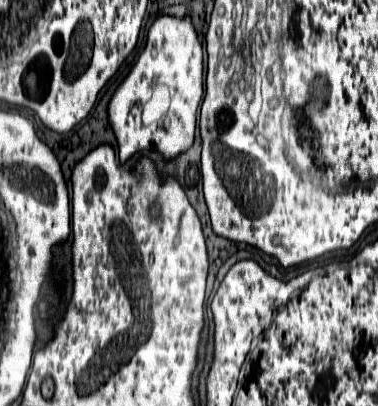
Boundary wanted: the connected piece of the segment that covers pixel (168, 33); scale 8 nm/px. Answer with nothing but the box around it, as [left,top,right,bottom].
[109,16,203,162]

